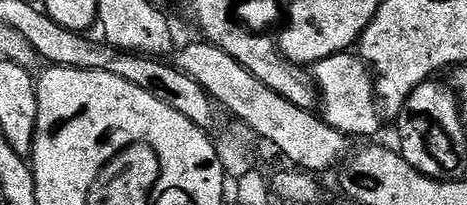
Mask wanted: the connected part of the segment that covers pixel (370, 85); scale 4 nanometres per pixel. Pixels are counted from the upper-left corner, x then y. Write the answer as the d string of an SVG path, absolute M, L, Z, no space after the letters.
M353 52L332 54L312 63L311 73L321 93L320 113L325 122L350 139L373 140L381 130L383 119L375 105L375 75L363 59Z

